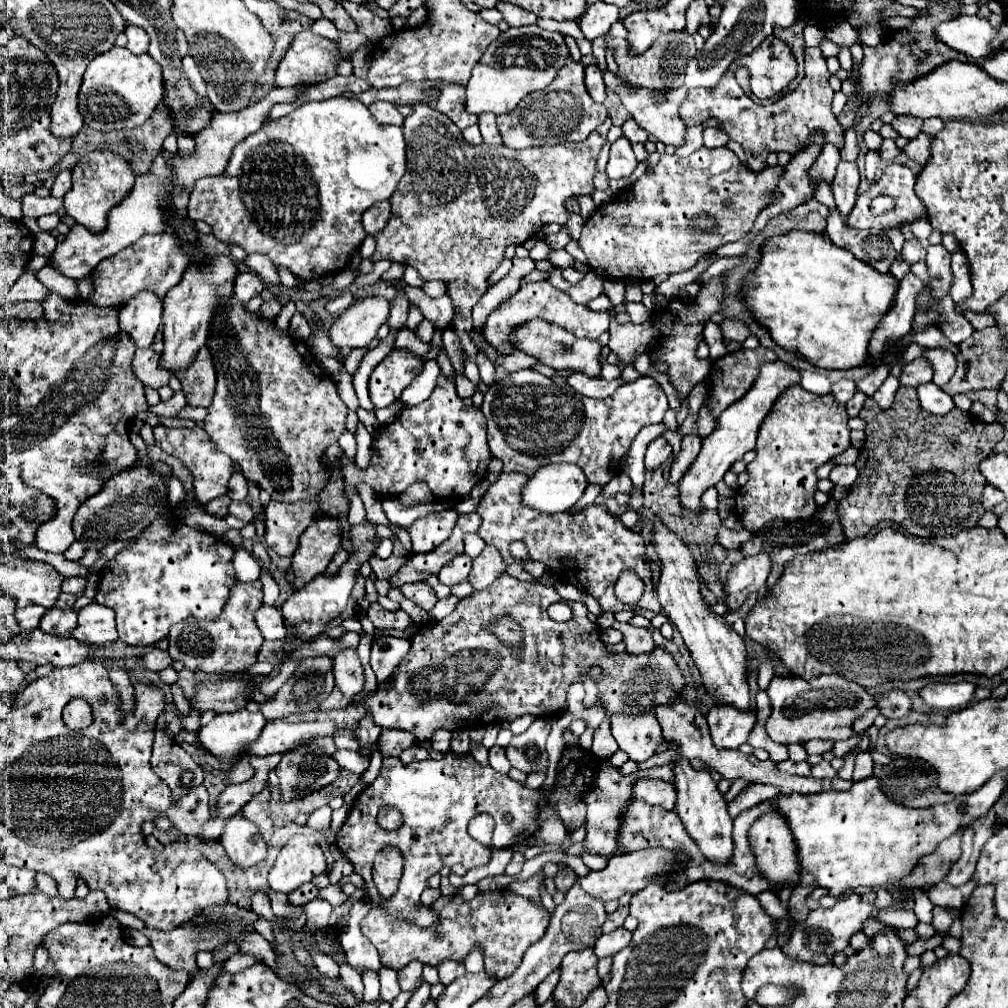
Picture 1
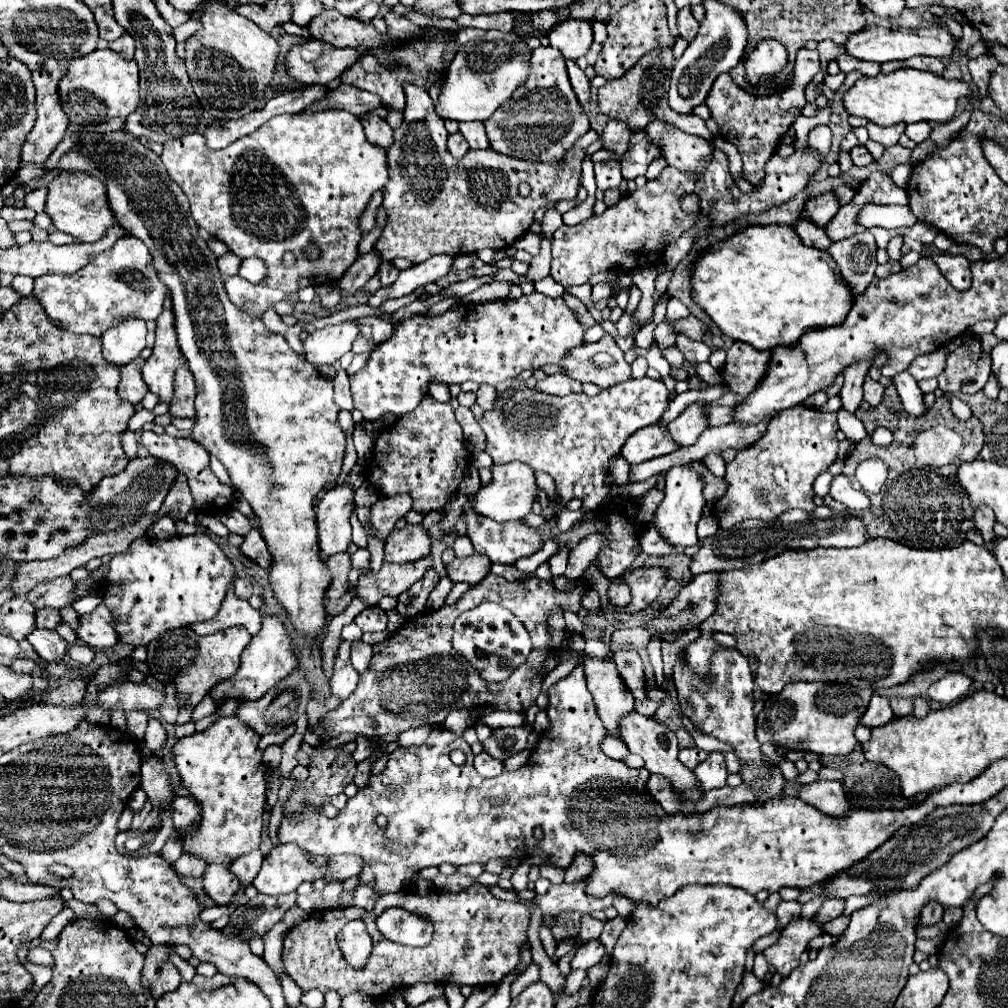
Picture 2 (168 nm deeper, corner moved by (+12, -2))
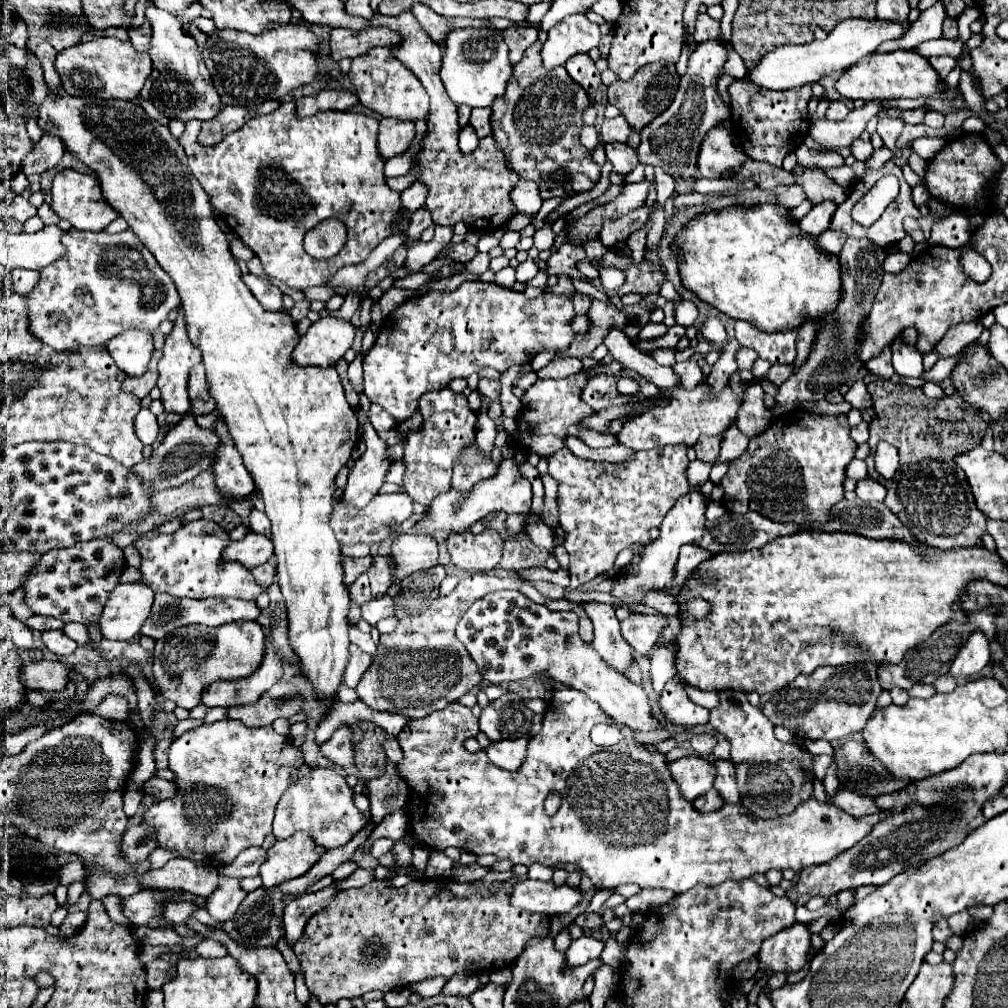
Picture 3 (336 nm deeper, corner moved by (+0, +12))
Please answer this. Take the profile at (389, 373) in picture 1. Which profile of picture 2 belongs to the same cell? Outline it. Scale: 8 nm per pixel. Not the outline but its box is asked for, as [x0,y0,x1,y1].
[350,292,584,422]

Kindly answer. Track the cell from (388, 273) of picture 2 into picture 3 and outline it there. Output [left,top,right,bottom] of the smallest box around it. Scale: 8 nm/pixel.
[404,208,434,246]

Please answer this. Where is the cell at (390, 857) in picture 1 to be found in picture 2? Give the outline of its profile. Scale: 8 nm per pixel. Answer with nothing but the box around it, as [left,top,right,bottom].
[282,884,530,998]

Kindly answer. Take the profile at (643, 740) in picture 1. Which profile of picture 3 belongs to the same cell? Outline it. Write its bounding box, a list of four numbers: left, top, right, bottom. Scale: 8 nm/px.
[582,602,634,672]

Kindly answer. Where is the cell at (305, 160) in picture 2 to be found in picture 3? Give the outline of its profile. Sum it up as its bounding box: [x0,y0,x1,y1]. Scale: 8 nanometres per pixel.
[180,102,400,290]

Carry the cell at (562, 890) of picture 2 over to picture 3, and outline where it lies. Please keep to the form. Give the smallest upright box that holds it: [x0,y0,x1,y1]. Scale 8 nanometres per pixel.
[510,880,584,914]

